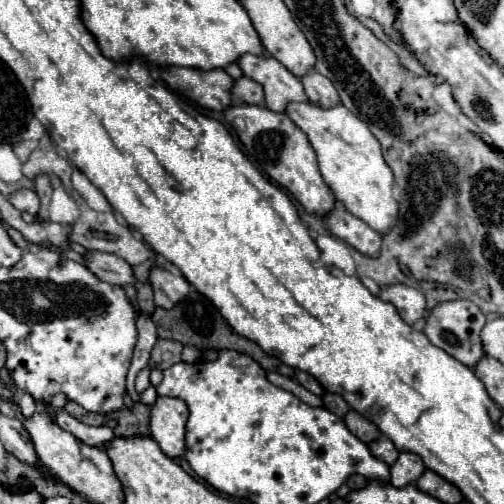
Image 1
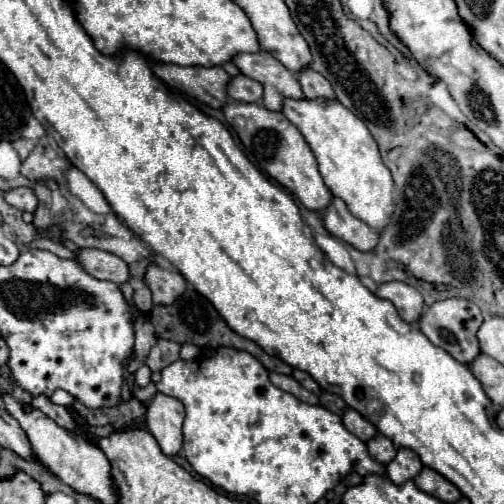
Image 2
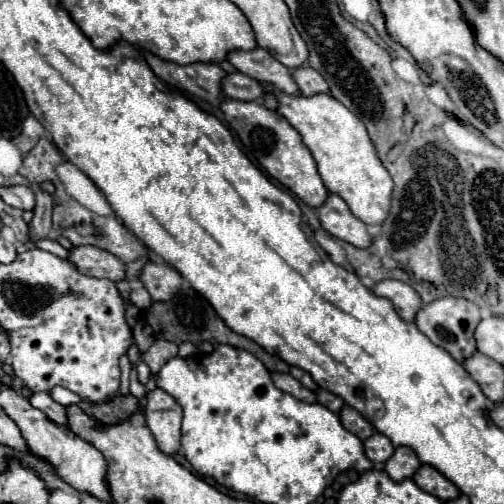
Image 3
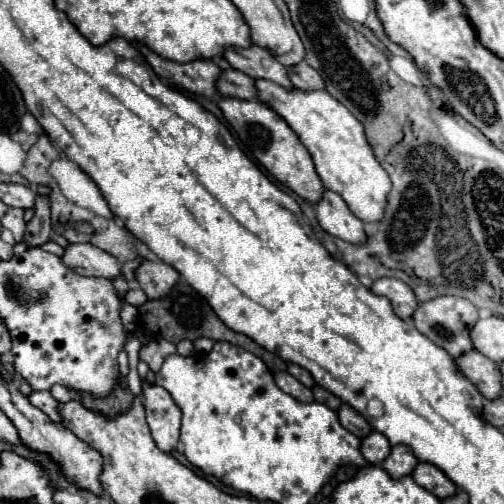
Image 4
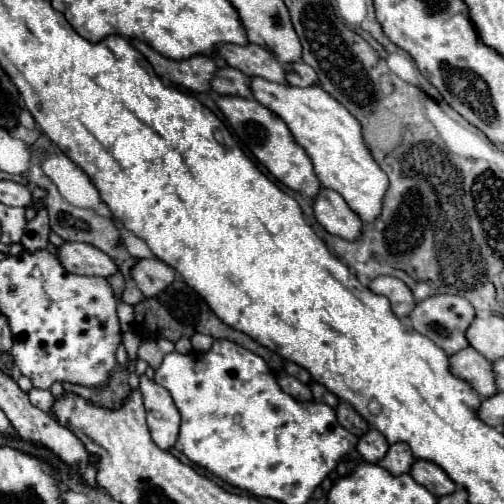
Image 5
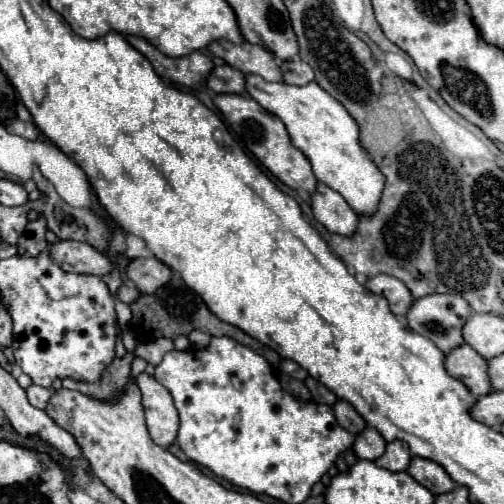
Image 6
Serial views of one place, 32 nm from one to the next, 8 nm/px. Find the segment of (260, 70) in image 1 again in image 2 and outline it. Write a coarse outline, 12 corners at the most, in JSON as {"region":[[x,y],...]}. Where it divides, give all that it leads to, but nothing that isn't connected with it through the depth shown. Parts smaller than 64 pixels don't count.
{"region":[[258,50],[232,58],[264,86],[264,106],[304,98],[296,76],[272,54]]}

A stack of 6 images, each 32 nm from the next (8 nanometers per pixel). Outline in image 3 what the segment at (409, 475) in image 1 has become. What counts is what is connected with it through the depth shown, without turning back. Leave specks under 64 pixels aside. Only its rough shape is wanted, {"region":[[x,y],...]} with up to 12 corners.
{"region":[[398,446],[384,464],[392,480],[414,476],[418,456],[408,446]]}

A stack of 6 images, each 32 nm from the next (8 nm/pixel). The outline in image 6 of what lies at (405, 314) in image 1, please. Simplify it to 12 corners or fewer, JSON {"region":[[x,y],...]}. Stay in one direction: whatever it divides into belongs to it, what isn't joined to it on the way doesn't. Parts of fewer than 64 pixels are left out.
{"region":[[394,276],[368,278],[366,288],[390,302],[396,316],[412,304],[410,290]]}

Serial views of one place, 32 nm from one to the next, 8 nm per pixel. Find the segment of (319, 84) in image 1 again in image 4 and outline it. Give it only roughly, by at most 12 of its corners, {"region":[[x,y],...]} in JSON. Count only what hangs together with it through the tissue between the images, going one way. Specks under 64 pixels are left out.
{"region":[[306,62],[290,66],[288,78],[300,90],[324,88]]}

